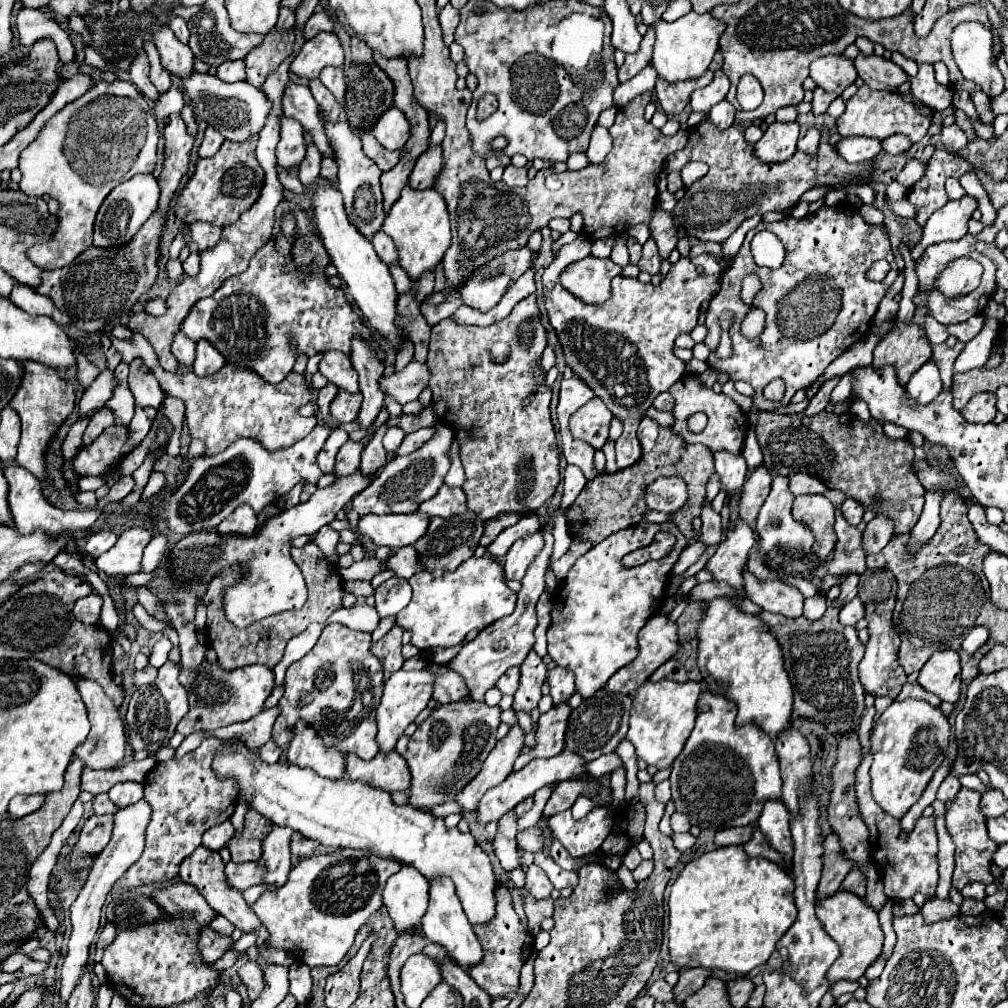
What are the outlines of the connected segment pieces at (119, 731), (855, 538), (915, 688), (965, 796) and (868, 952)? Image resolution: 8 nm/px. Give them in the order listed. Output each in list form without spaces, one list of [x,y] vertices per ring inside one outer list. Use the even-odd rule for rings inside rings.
[[[74,676],[76,680],[76,688],[86,704],[86,710],[88,710],[88,718],[92,722],[92,730],[86,738],[86,742],[82,742],[74,754],[88,766],[88,768],[102,768],[102,770],[110,770],[114,766],[120,766],[122,764],[122,758],[124,758],[124,748],[126,748],[126,734],[124,734],[124,722],[118,714],[118,708],[114,706],[114,702],[110,698],[106,698],[104,690],[92,682],[92,680],[86,680],[82,676]]]
[[[836,508],[836,534],[838,534],[838,544],[828,562],[828,572],[830,574],[866,572],[866,554],[862,548],[862,532],[856,526],[846,522],[840,508]]]
[[[914,682],[914,684],[906,684],[904,688],[902,688],[902,692],[898,694],[898,700],[904,700],[904,698],[916,698],[916,700],[926,700],[926,702],[930,702],[934,708],[938,708],[940,706],[940,698],[938,696],[934,696],[934,694],[930,694],[930,692],[926,692],[918,682]]]
[[[962,788],[952,808],[946,812],[946,826],[956,844],[956,868],[954,868],[954,878],[952,878],[952,886],[956,890],[962,890],[968,882],[990,884],[994,880],[990,874],[990,864],[992,864],[992,854],[996,852],[998,844],[988,838],[986,818],[980,812],[980,798],[982,798],[980,792]]]
[[[838,890],[836,894],[832,894],[832,898],[822,898],[816,904],[816,916],[828,936],[840,946],[840,958],[828,970],[830,984],[838,980],[858,980],[860,976],[864,976],[864,970],[882,954],[884,934],[878,922],[878,912],[870,908],[864,900],[860,900],[856,894]]]

